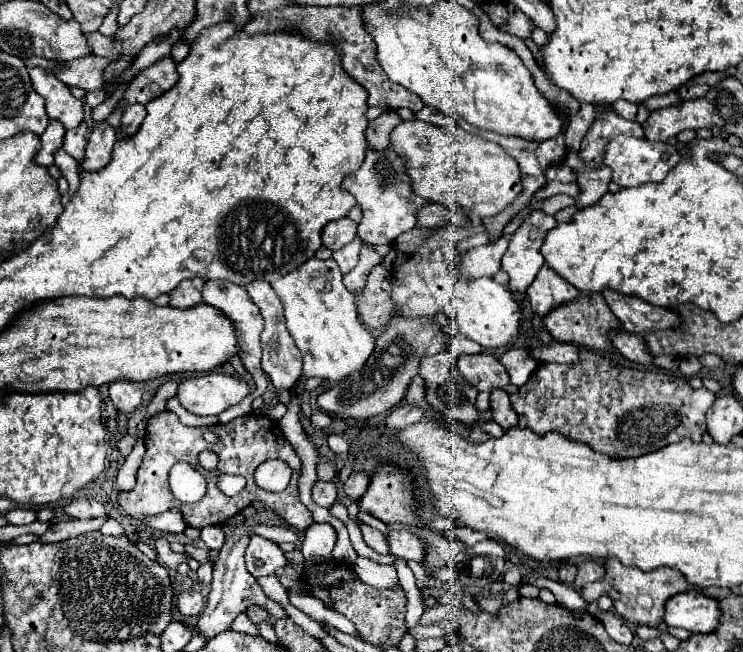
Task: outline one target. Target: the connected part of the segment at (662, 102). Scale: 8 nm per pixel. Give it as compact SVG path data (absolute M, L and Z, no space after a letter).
M671 92L671 94L661 94L661 96L651 96L651 98L647 98L645 102L643 102L643 106L649 110L649 112L653 112L653 110L657 110L657 108L663 108L663 106L669 106L669 104L675 104L679 100L679 96L675 94L675 92Z

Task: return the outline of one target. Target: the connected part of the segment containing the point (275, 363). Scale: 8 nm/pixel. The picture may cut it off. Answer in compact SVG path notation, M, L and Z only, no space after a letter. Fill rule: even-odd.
M255 280L251 284L245 286L247 294L251 296L251 300L259 306L263 318L265 318L265 328L263 328L263 334L261 334L261 344L263 344L263 360L261 360L261 366L263 370L267 372L267 376L271 378L273 386L277 390L281 388L293 388L295 380L301 376L303 372L303 364L301 364L301 354L299 354L299 348L295 346L293 338L289 336L287 328L285 328L285 316L283 316L283 304L281 300L277 298L275 290L271 288L269 282L263 282L263 280Z

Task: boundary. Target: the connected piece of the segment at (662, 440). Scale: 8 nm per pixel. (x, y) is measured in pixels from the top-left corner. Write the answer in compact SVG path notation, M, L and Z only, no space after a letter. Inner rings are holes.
M579 348L579 360L573 364L539 364L527 384L511 394L519 426L539 436L559 432L613 460L643 456L683 438L701 442L705 412L717 398L713 392L705 386L693 390L685 378L663 372L625 368L609 360L601 364L601 356L595 350Z

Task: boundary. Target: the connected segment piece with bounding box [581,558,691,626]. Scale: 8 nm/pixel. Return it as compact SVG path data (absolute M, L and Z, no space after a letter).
M611 558L611 562L605 562L605 570L607 570L605 578L599 580L599 582L593 582L591 586L585 586L581 590L581 598L587 604L591 604L599 596L607 594L613 600L615 612L631 624L657 626L659 622L663 622L663 612L665 612L667 598L671 598L673 594L679 594L683 590L687 592L691 588L691 584L675 568L659 568L659 570L643 572L643 570L631 570L631 568L623 566L621 562L615 562L615 558Z

